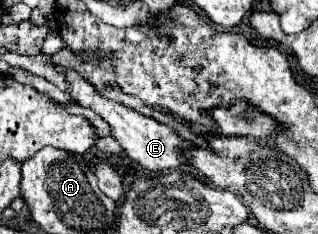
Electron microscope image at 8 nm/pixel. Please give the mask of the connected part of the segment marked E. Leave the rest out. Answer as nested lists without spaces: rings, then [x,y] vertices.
[[[66,71],[66,79],[70,83],[68,87],[68,95],[82,107],[90,107],[92,111],[96,111],[106,123],[110,123],[112,127],[112,137],[122,145],[122,149],[128,153],[128,157],[136,163],[140,163],[144,169],[148,171],[166,171],[166,169],[178,169],[182,165],[186,165],[186,159],[182,159],[182,151],[186,147],[190,147],[190,143],[184,143],[178,135],[174,135],[168,127],[158,125],[152,117],[144,117],[138,111],[120,105],[116,101],[104,99],[100,97],[94,87],[90,83],[86,83],[86,79],[74,71]]]

